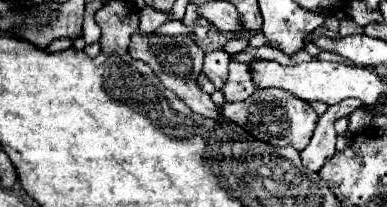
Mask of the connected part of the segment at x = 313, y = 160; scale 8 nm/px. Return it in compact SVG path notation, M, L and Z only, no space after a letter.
M346 99L340 104L328 106L328 110L318 118L316 130L312 134L310 144L300 152L302 164L314 172L318 172L326 160L330 160L336 152L336 132L334 132L334 122L342 116L350 115L356 109L362 107L362 101L358 99Z

